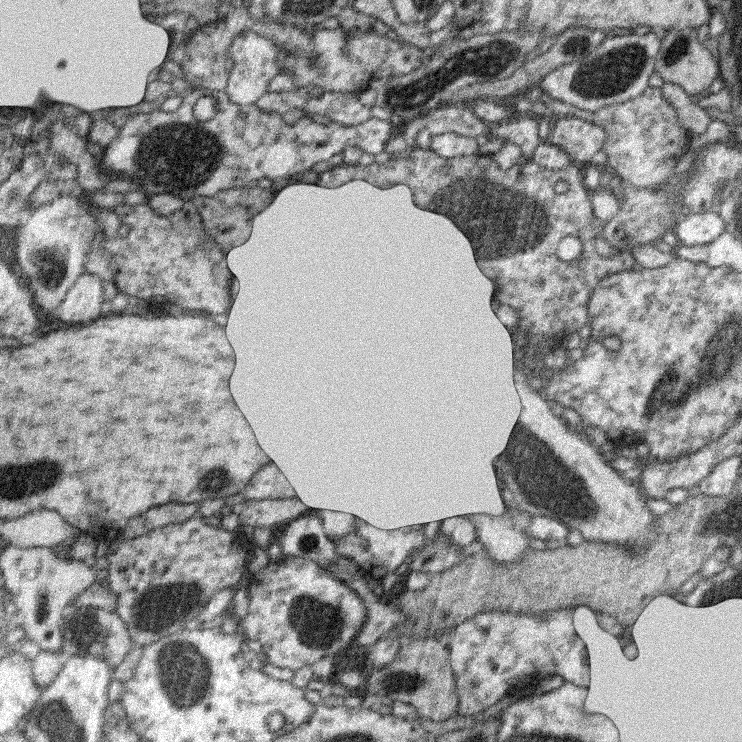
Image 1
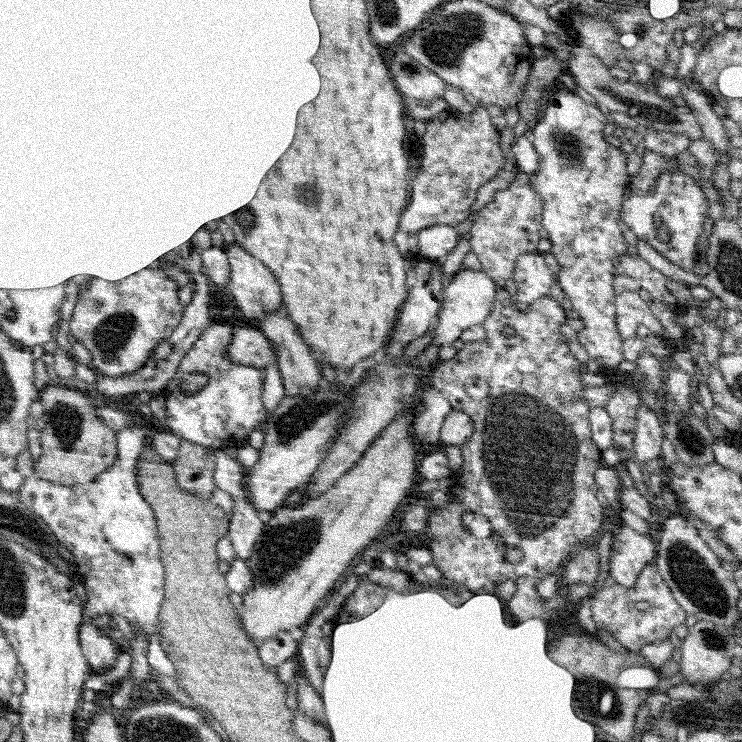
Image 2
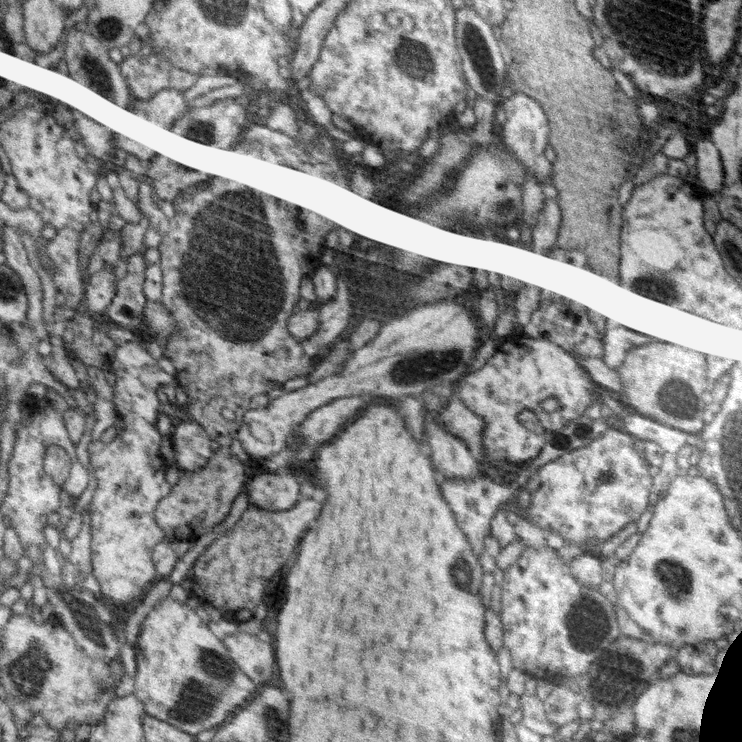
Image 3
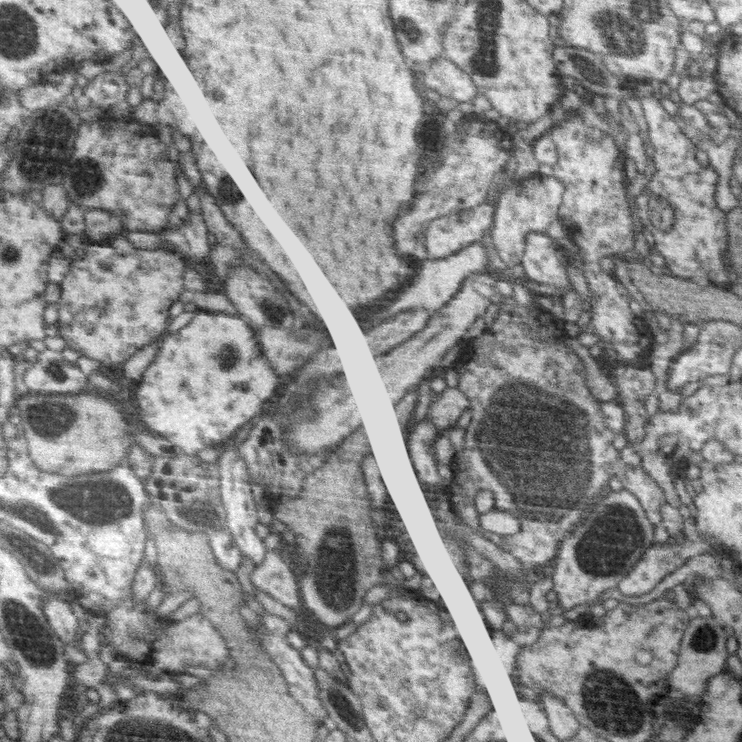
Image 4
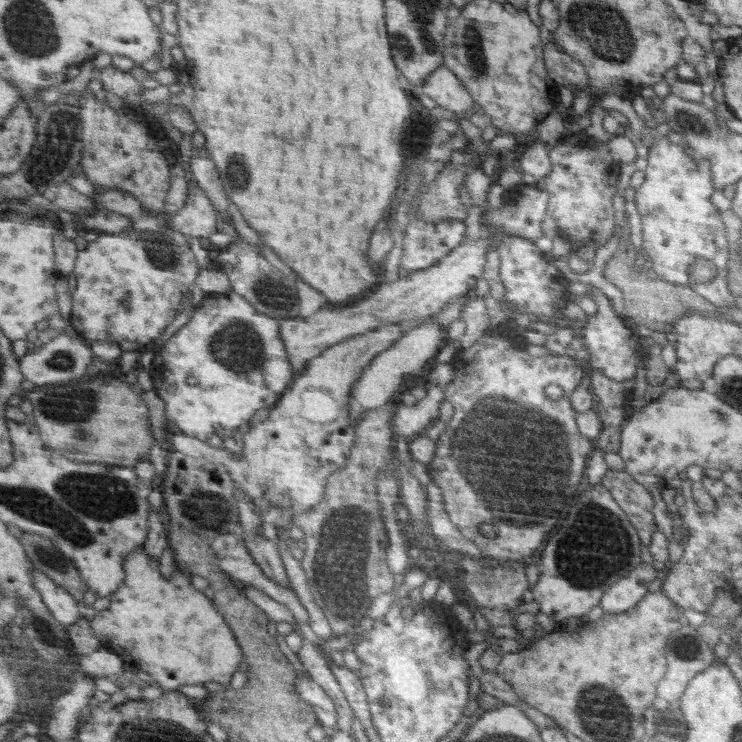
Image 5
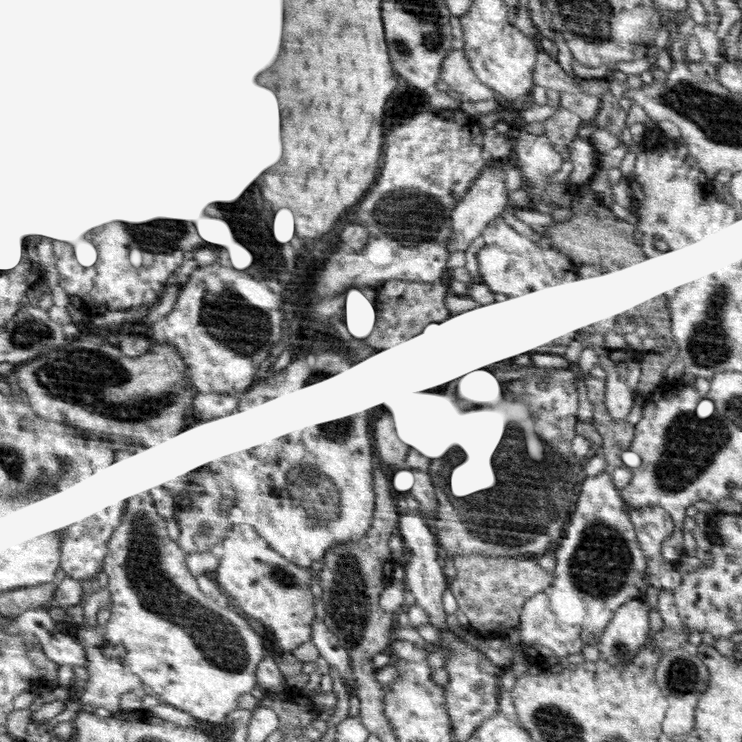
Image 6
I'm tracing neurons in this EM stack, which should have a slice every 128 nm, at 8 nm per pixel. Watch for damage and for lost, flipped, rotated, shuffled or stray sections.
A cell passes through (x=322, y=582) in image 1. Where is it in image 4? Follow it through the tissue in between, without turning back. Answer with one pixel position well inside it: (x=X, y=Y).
(x=114, y=304)

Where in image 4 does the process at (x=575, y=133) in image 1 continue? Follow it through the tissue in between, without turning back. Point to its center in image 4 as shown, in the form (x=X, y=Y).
(x=660, y=560)

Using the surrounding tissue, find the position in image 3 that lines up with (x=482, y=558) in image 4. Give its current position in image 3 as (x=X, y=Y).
(x=319, y=149)

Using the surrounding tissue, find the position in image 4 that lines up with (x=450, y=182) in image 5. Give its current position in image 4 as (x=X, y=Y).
(x=465, y=173)

